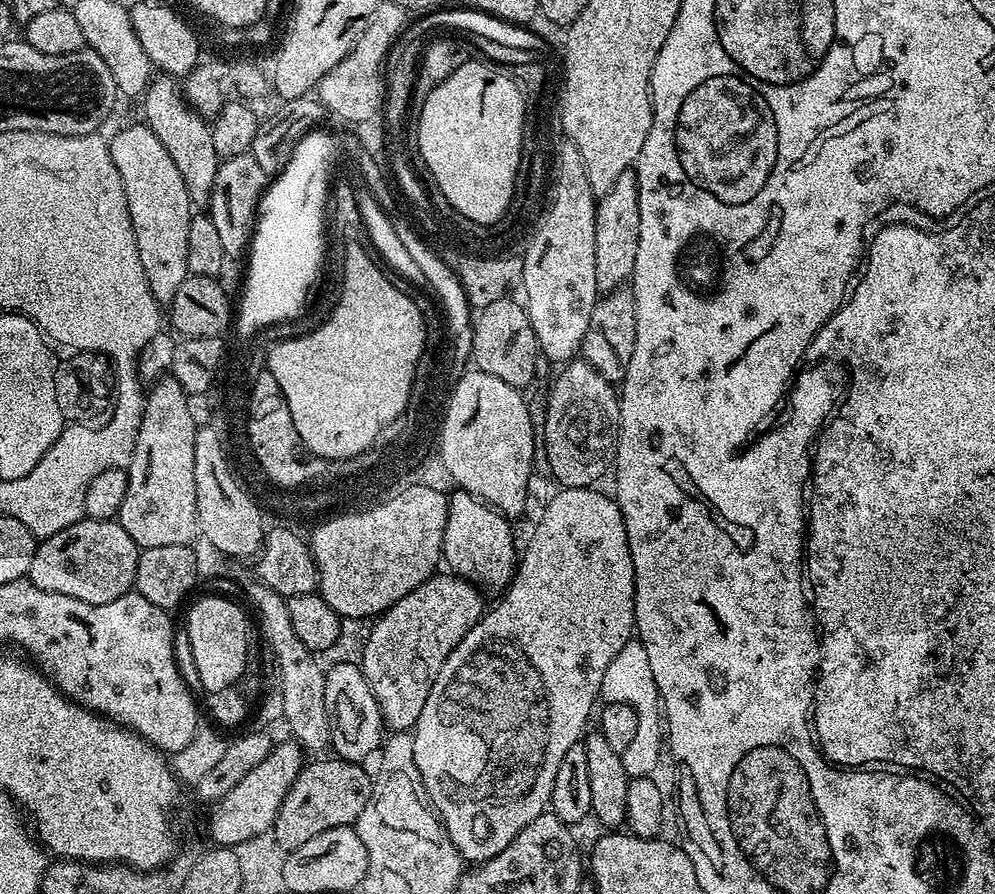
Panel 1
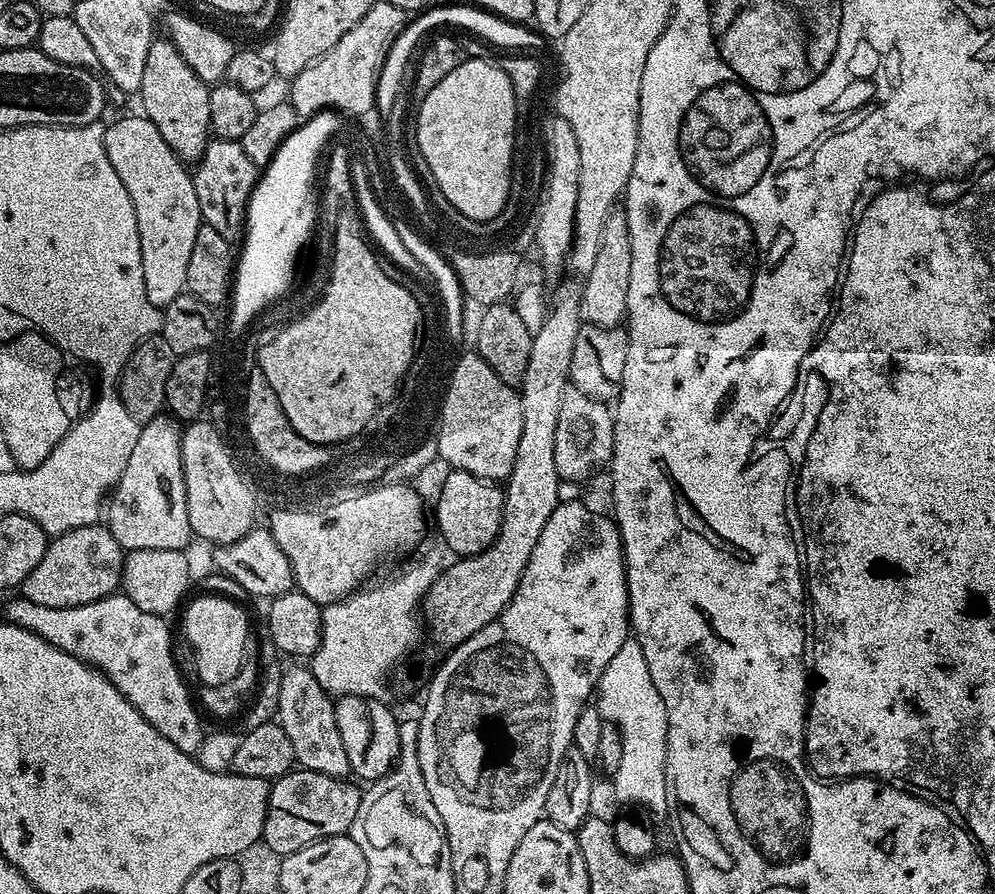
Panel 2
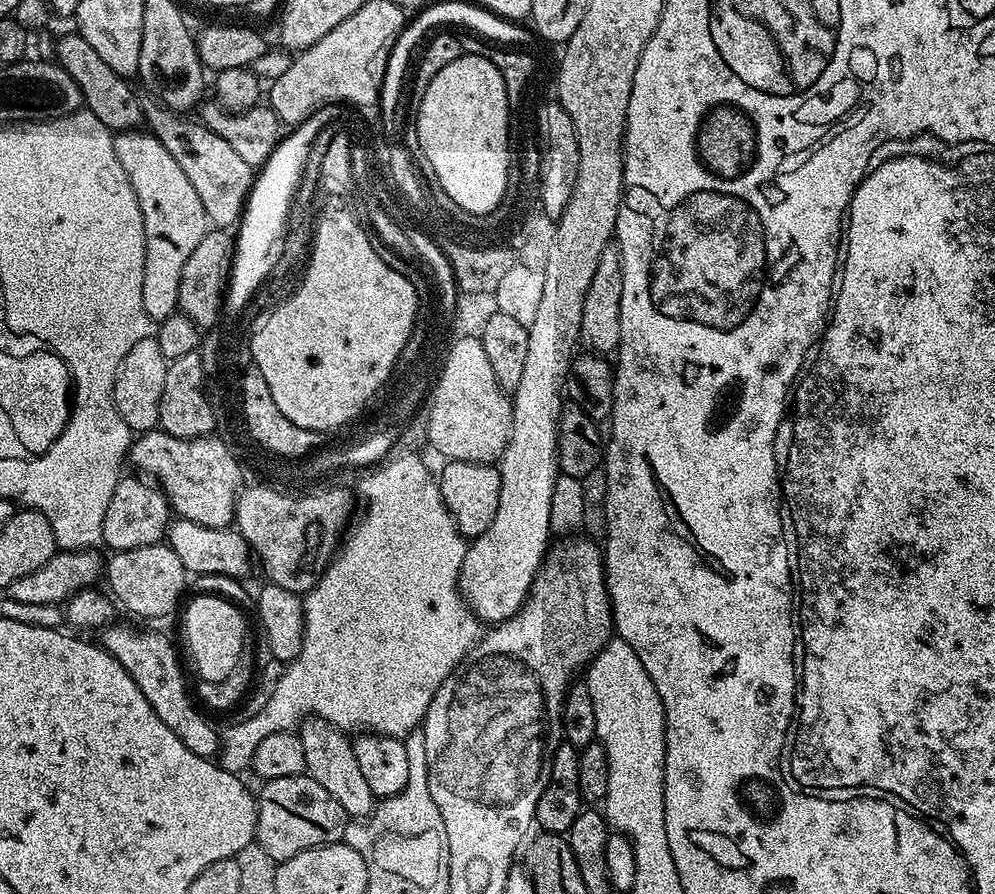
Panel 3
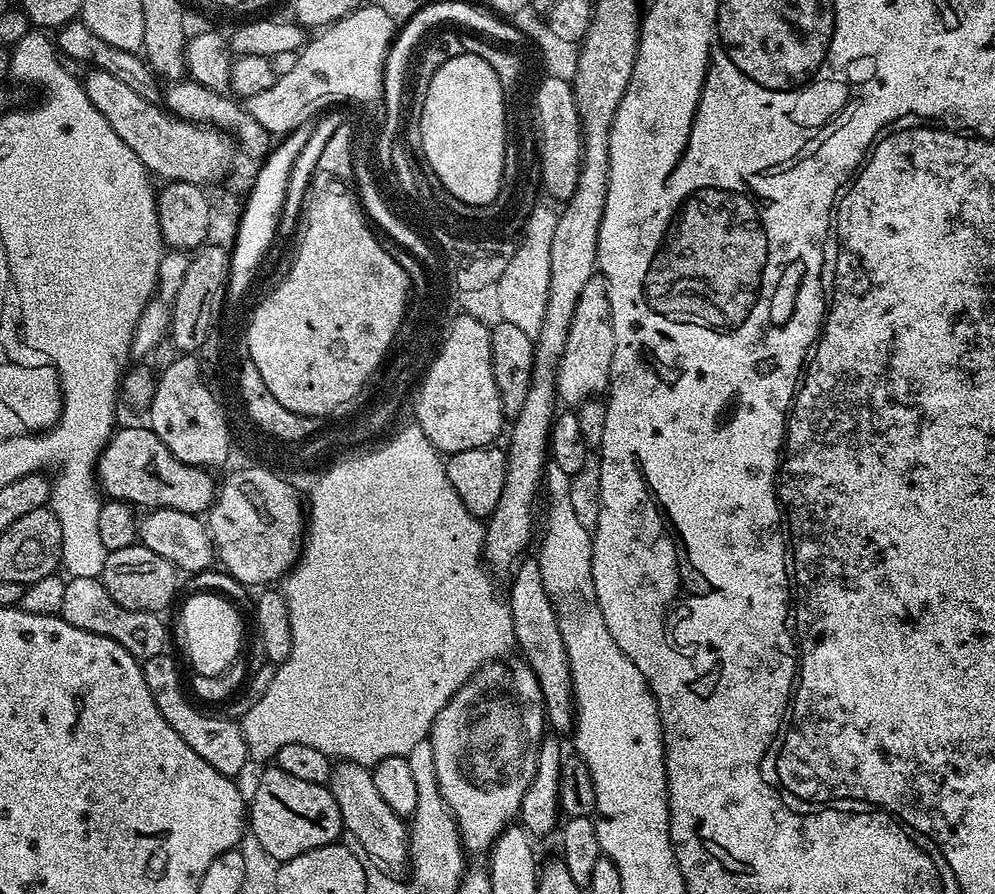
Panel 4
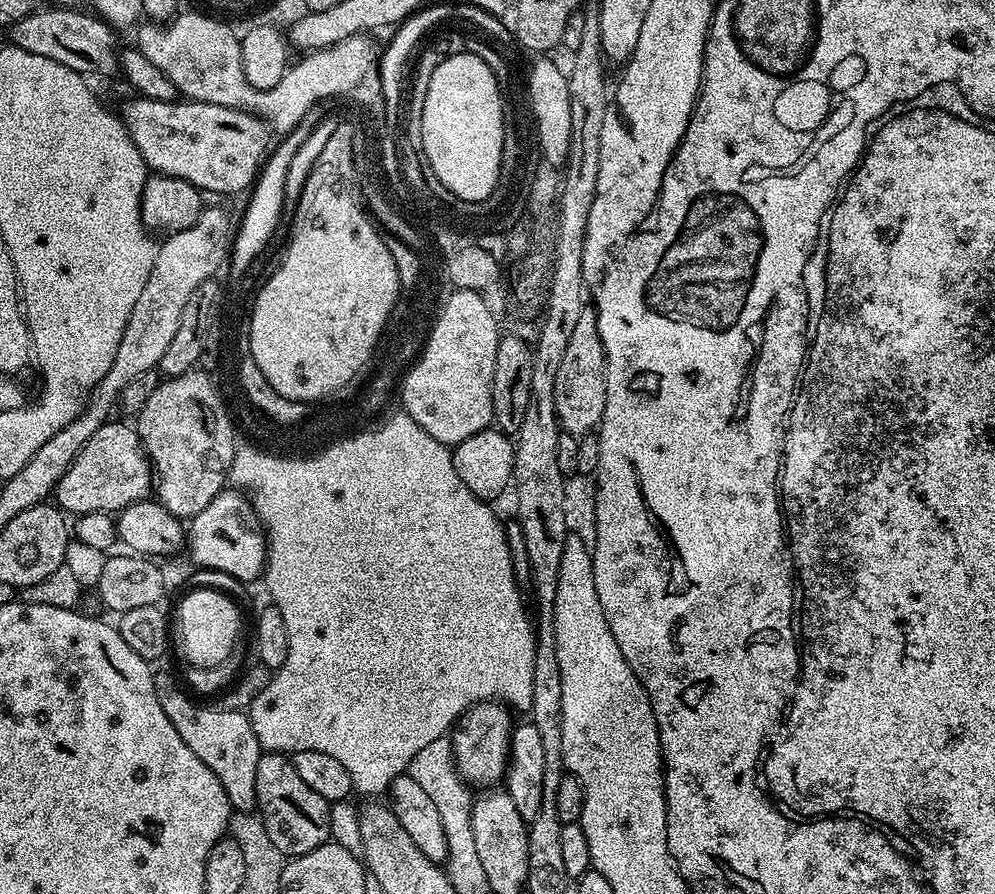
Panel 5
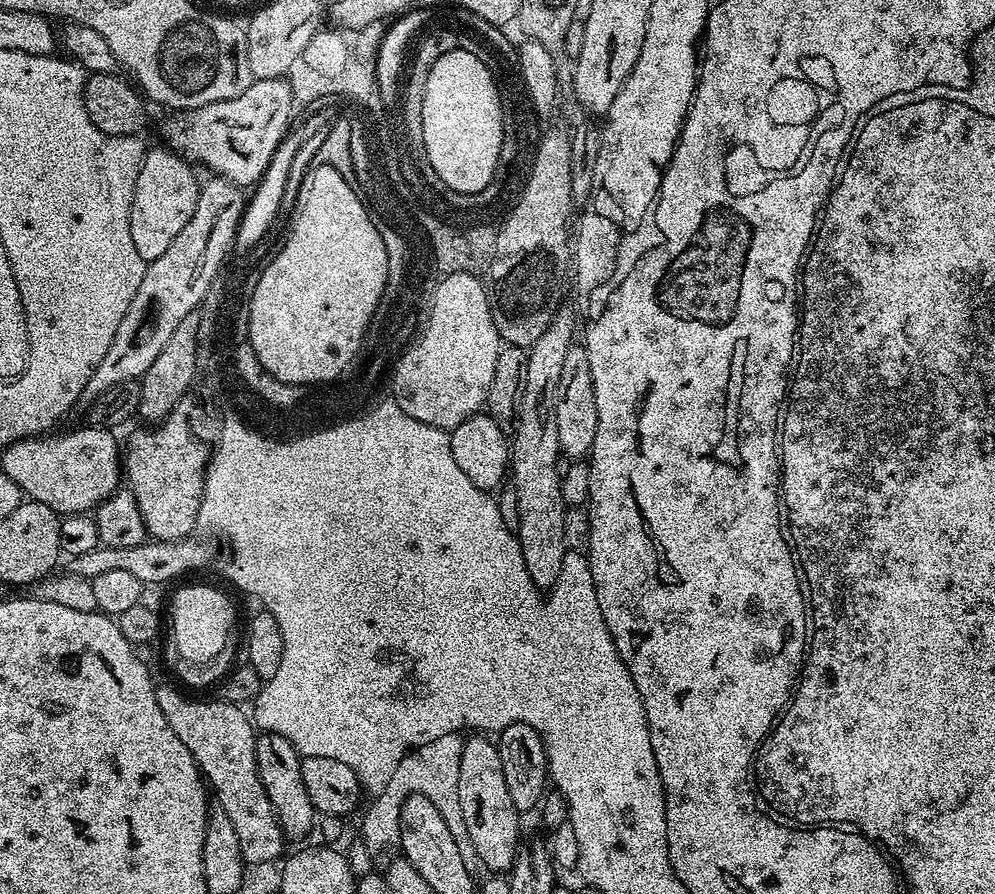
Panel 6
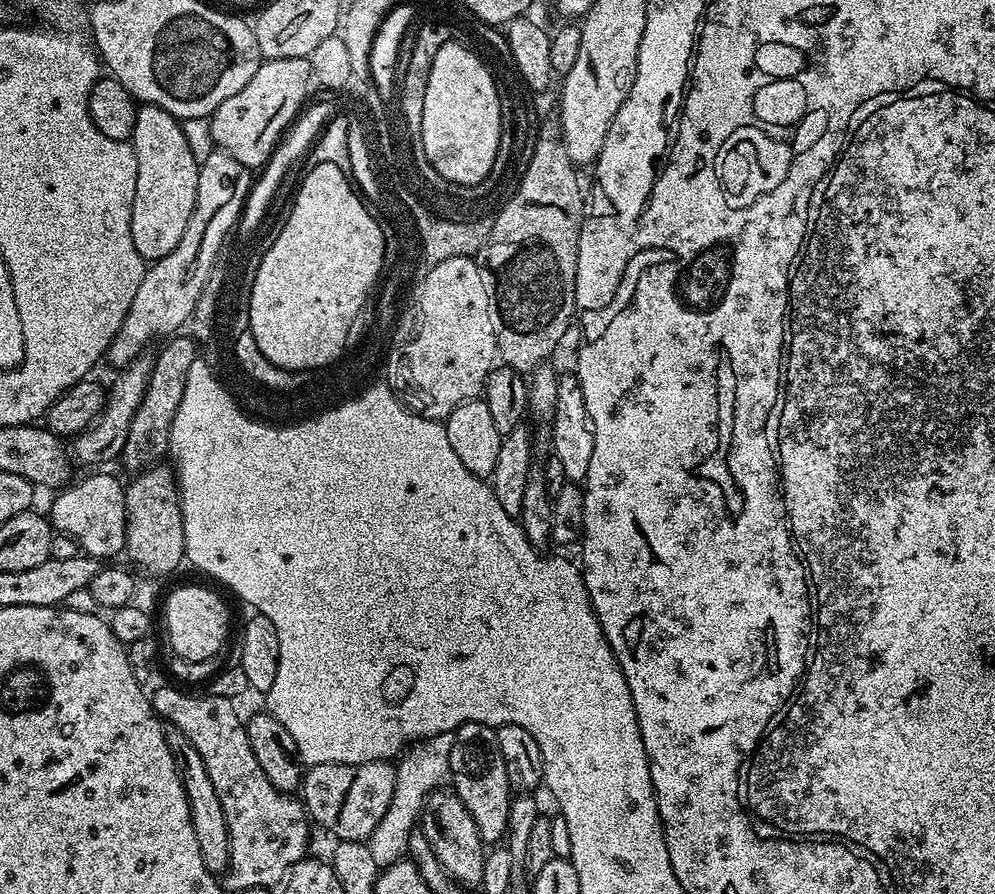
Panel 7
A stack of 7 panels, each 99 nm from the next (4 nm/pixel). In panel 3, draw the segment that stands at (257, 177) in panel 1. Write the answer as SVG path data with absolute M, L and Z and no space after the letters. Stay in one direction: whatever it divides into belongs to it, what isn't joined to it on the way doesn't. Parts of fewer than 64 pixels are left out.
M155 98L141 99L140 108L144 111L147 131L156 136L158 142L170 150L170 154L174 154L174 162L178 162L186 178L190 178L190 186L194 186L194 191L198 193L202 210L206 210L209 221L220 230L239 225L244 205L248 203L248 194L252 191L254 170L250 162L245 162L232 149L230 142L226 142L226 138L214 134L214 130L204 127L195 119L167 108Z

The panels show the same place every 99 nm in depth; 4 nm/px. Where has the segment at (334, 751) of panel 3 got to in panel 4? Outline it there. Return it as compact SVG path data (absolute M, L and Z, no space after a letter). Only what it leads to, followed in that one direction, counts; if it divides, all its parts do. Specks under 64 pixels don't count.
M337 763L332 770L330 787L334 794L334 802L338 802L338 810L342 810L344 832L352 835L360 843L359 851L369 861L372 859L372 862L385 869L396 870L392 868L400 868L403 864L405 867L410 860L409 835L405 821L396 816L394 810L390 810L390 806L386 806L382 794L378 794L377 788L374 787L371 771L362 764Z

